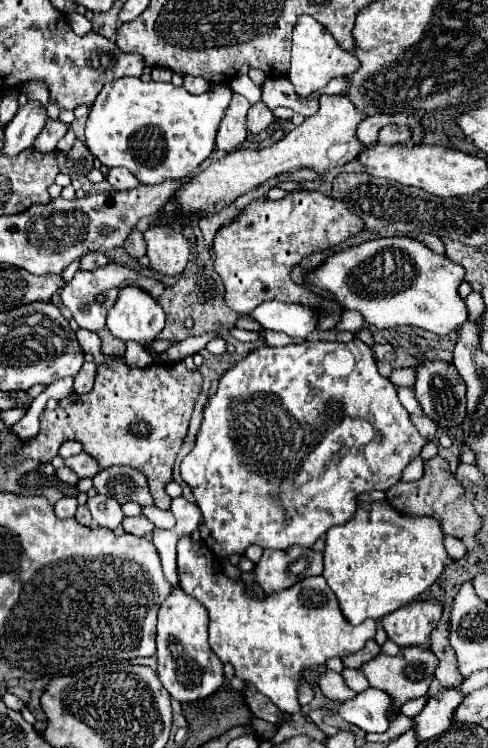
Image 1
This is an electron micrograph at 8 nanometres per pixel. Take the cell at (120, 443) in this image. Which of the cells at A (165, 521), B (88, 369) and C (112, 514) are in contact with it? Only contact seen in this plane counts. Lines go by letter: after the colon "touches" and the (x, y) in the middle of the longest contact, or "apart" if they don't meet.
A: touches (161, 508)
B: touches (93, 383)
C: apart

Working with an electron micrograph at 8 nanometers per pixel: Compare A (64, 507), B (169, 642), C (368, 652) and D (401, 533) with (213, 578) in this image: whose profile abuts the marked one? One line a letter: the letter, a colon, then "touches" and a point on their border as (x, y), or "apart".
A: apart
B: touches (208, 620)
C: touches (358, 650)
D: touches (339, 605)

